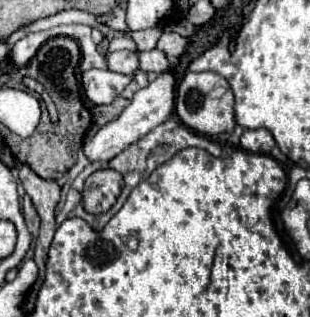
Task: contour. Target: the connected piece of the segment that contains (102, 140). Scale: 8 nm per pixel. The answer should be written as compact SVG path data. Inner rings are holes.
M171 68L163 74L159 74L149 86L137 90L133 100L129 102L129 106L121 112L121 116L115 118L113 122L109 122L109 124L101 126L97 130L97 134L89 142L85 142L83 148L85 148L87 158L91 162L115 158L119 152L123 152L125 148L129 148L131 144L141 140L147 132L151 132L155 126L163 124L171 116L173 106L175 106L175 70Z

